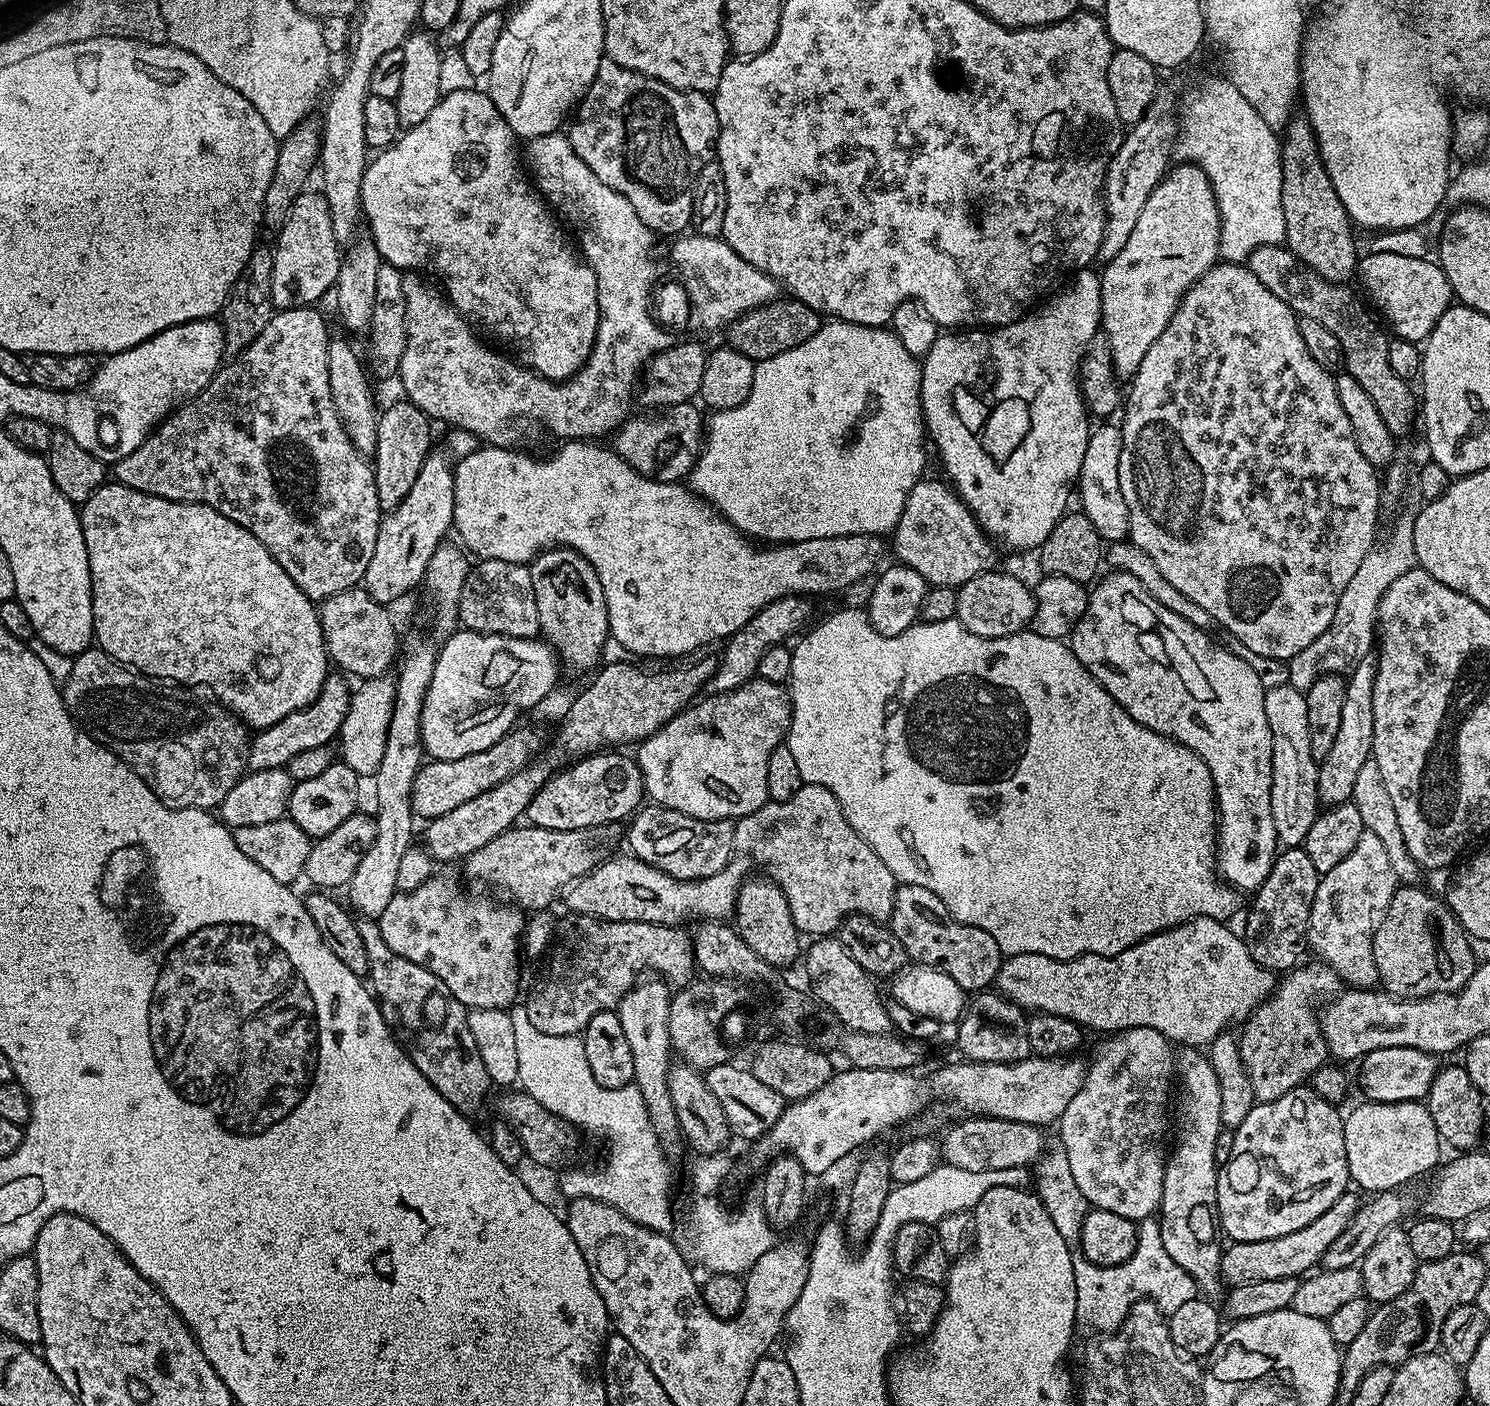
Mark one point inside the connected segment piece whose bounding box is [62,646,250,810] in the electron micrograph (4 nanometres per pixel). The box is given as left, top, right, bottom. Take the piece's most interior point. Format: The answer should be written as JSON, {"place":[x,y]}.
{"place":[191,751]}

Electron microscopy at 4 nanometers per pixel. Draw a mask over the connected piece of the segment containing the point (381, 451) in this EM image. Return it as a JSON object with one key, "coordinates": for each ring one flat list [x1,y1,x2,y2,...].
{"coordinates":[[411,402,392,404,380,412,378,422,378,442,374,453,374,471,378,486,378,502,381,513,393,512,410,494,414,482,418,478,418,470,422,470,422,462,426,462,428,453,433,451,433,421,426,413]]}

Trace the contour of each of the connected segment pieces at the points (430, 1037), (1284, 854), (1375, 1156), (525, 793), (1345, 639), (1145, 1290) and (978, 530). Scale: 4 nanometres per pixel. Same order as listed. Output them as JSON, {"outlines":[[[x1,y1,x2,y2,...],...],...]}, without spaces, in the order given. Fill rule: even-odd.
{"outlines":[[[360,918,355,921,358,934,362,936,362,946,366,946,366,962,368,963,367,983,370,991,380,1006,382,1018,388,1023,388,1029,396,1037,404,1053,422,1070,425,1078,433,1084,457,1110,464,1116,475,1118,484,1108,488,1100,488,1091,494,1088,490,1074,486,1074,486,1066,482,1066,482,1058,478,1054,478,1046,474,1046,474,1037,468,1025,469,1009,465,1008,448,987,430,970,418,966,418,962,410,962,410,958,402,958,402,954,394,954,386,942,382,942,382,930,379,923,372,918]],[[1303,847,1284,848,1272,861,1270,874,1251,897,1252,909,1244,920,1242,939,1248,947,1250,958,1269,968,1274,974,1284,974,1297,967,1308,935,1308,919,1314,902,1314,894,1320,885,1321,872,1314,870]],[[1407,1100,1360,1104,1344,1116,1343,1128,1349,1179,1355,1185,1372,1194,1392,1191,1428,1171,1431,1173,1441,1163,1442,1141,1425,1103]],[[533,762,523,768,506,782,494,786,488,792,478,794,478,798,470,798,470,802,462,802,462,806,450,810,450,814,442,814,438,818,427,821,428,829,424,832,423,847,428,849,433,861,458,860,463,861,474,850,482,850,486,842,498,838,498,834,505,832,507,828,513,827,516,820,528,811,528,803,542,790,542,786,554,775,554,768,548,764]],[[1406,519,1396,524,1396,529,1388,536,1384,545,1381,543,1375,550,1362,558,1362,566,1354,573,1354,578,1342,590,1342,598,1338,598,1338,610,1334,610,1334,618,1330,618,1330,626,1306,646,1292,660,1287,661,1287,683,1294,685,1302,693,1307,693,1308,688,1319,678,1329,674,1347,673,1355,664,1362,662,1374,648,1374,639,1377,637,1376,614,1382,602,1382,594,1402,574,1417,567,1412,541,1412,525],[1380,548,1380,549,1379,549]],[[1149,1218,1139,1221,1136,1230,1136,1249,1126,1262,1118,1266,1100,1268,1085,1256,1073,1255,1074,1286,1076,1287,1076,1319,1081,1325,1093,1328,1096,1334,1115,1332,1139,1300,1151,1300,1161,1312,1171,1314,1182,1302,1197,1299,1198,1289,1194,1278,1166,1254,1162,1246,1160,1221]],[[921,478,910,490,906,506,894,526,895,559,910,570,918,570,933,588,961,588,970,578,997,567,997,545,943,479,928,479]]]}

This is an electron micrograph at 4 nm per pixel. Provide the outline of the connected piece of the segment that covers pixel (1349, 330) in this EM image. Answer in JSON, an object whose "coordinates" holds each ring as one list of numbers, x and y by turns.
{"coordinates":[[1284,244,1258,246,1248,255,1246,266,1255,274,1258,282,1262,282,1266,290,1278,294,1278,298,1282,298,1282,302,1286,302,1286,306,1290,306,1297,317,1309,316,1322,322,1322,326,1326,326,1326,330,1338,338,1338,346,1344,355,1343,371,1349,372,1354,382,1358,382,1358,386,1370,394,1382,422,1386,422,1386,430,1390,430,1397,438,1403,437,1412,419,1415,416,1417,419,1418,396,1412,393,1413,385,1398,378,1398,374,1394,374,1394,369,1390,367,1390,358,1386,354,1389,333,1376,325,1377,317,1368,313,1369,305,1363,299,1360,301,1348,289,1347,283,1324,280,1316,273,1309,272]]}

